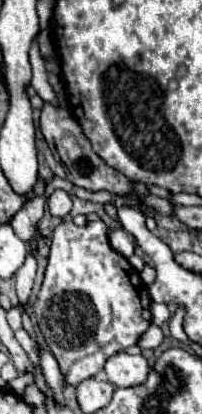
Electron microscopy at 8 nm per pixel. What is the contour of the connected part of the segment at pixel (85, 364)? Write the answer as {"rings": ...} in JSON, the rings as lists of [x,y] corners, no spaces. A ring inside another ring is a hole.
{"rings":[[[101,219],[87,223],[83,227],[71,221],[63,221],[61,225],[57,225],[53,231],[49,265],[45,269],[45,279],[35,305],[41,335],[55,353],[55,359],[59,361],[65,381],[71,385],[95,377],[111,355],[135,345],[151,325],[151,321],[143,315],[151,313],[149,311],[151,297],[147,293],[147,287],[143,285],[139,273],[127,263],[127,259],[111,249],[107,233],[109,229]]]}

